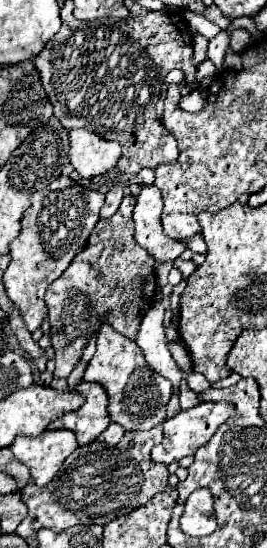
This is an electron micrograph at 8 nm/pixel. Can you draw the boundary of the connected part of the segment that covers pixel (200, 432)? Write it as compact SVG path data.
M202 402L192 410L180 412L176 418L166 420L164 440L152 448L152 460L168 466L172 462L182 460L184 456L194 456L196 450L204 446L214 436L214 432L232 416L232 412L234 412L234 406L228 402Z

